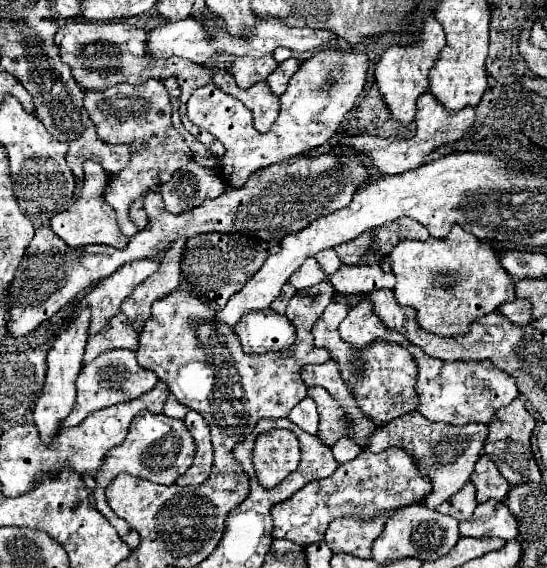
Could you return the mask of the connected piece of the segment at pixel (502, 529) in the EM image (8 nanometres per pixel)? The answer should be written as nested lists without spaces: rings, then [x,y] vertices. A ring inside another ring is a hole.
[[[485,502],[479,504],[473,516],[459,524],[461,536],[471,538],[503,538],[511,540],[517,538],[517,522],[513,514],[509,514],[505,504],[499,502]]]

